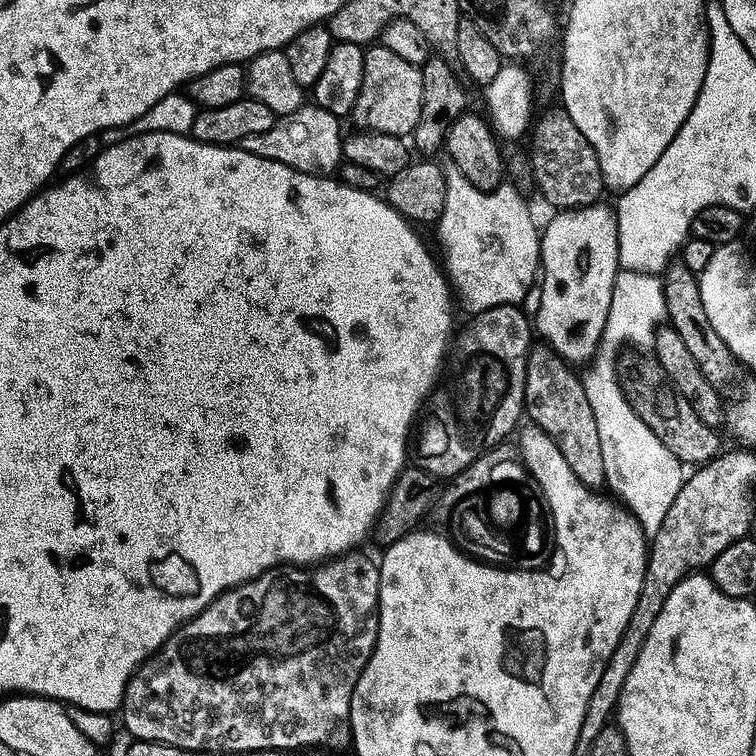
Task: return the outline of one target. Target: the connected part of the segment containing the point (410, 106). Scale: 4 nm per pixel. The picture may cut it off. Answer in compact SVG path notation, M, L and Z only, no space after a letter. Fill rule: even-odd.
M372 46L364 53L366 74L362 78L362 94L354 106L351 119L356 120L355 127L366 132L408 138L415 133L422 118L422 82L423 71L403 58L398 58L383 46Z

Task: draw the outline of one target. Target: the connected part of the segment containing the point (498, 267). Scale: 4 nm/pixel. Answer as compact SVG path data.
M452 172L447 177L446 206L443 208L436 230L444 246L446 256L444 266L459 307L462 310L464 308L465 312L470 314L469 316L477 316L488 310L497 309L498 306L523 305L532 286L535 287L542 268L542 236L520 194L521 189L515 183L506 182L495 192L484 192L474 187L460 173Z

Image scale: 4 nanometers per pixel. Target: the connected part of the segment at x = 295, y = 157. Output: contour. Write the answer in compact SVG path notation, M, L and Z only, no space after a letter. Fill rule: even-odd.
M305 106L294 114L277 119L270 134L258 134L255 138L246 138L242 146L245 152L282 166L290 166L295 172L307 176L332 178L339 173L345 163L343 152L345 130L340 129L341 117L330 114L315 106Z

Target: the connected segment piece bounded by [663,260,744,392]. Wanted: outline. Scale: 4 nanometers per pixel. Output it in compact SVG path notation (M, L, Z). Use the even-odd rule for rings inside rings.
M673 261L664 274L664 293L666 294L668 320L670 326L679 332L693 358L698 362L702 374L716 390L727 392L738 383L743 367L707 317L703 305L699 277L687 268L683 261Z

